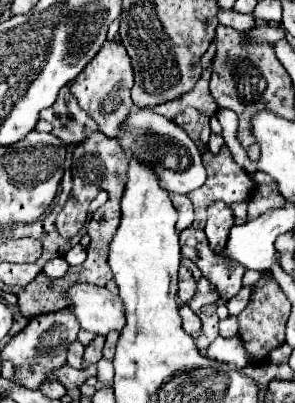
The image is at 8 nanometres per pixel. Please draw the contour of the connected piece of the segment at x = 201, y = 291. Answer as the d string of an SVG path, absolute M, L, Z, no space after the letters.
M202 277L202 279L198 281L198 289L196 289L194 299L190 301L190 307L192 307L192 309L200 309L202 305L216 303L218 299L220 299L220 295L218 295L218 291L214 289L214 285L212 285L206 277Z

